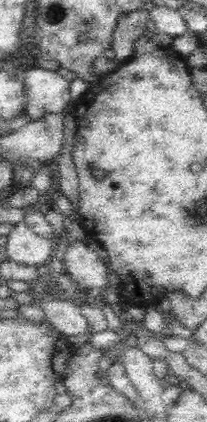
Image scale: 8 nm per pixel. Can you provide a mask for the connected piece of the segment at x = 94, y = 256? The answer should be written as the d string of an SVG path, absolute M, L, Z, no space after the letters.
M71 241L66 244L63 263L67 273L80 287L89 290L107 289L109 272L103 254L89 241Z

